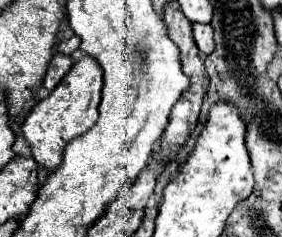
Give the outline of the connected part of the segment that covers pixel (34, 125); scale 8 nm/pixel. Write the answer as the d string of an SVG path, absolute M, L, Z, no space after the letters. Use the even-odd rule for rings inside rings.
M81 57L73 63L71 71L61 79L61 83L51 91L49 97L41 99L31 113L25 117L21 125L21 133L27 139L33 159L41 167L57 169L63 161L63 149L69 141L79 137L83 131L91 129L91 125L97 121L97 107L101 101L101 67L91 57Z

